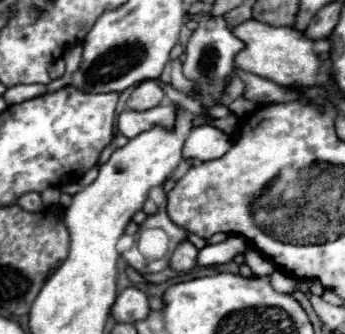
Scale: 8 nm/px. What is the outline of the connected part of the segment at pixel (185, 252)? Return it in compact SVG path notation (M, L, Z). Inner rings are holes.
M186 240L186 242L178 244L178 248L174 250L174 254L170 258L170 268L176 272L186 272L186 270L194 268L196 256L198 256L198 250L194 248L192 242Z

